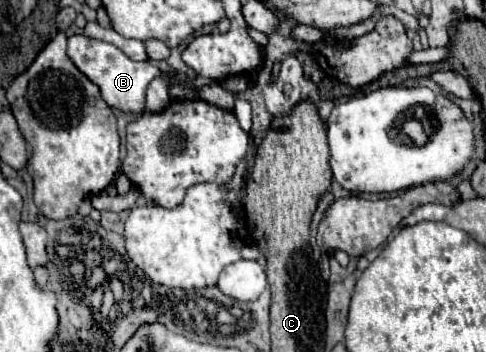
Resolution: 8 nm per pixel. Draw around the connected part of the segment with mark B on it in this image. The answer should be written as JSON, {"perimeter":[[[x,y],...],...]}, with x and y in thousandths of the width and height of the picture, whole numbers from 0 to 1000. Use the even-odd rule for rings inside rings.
{"perimeter":[[[146,99],[142,128],[138,128],[138,156],[142,168],[158,185],[167,207],[175,207],[195,241],[208,253],[208,276],[224,304],[241,304],[249,315],[274,315],[274,321],[294,321],[298,304],[298,259],[302,241],[311,236],[315,219],[331,207],[327,190],[311,185],[307,173],[270,173],[249,139],[241,139],[228,122],[200,116],[175,99]]]}

